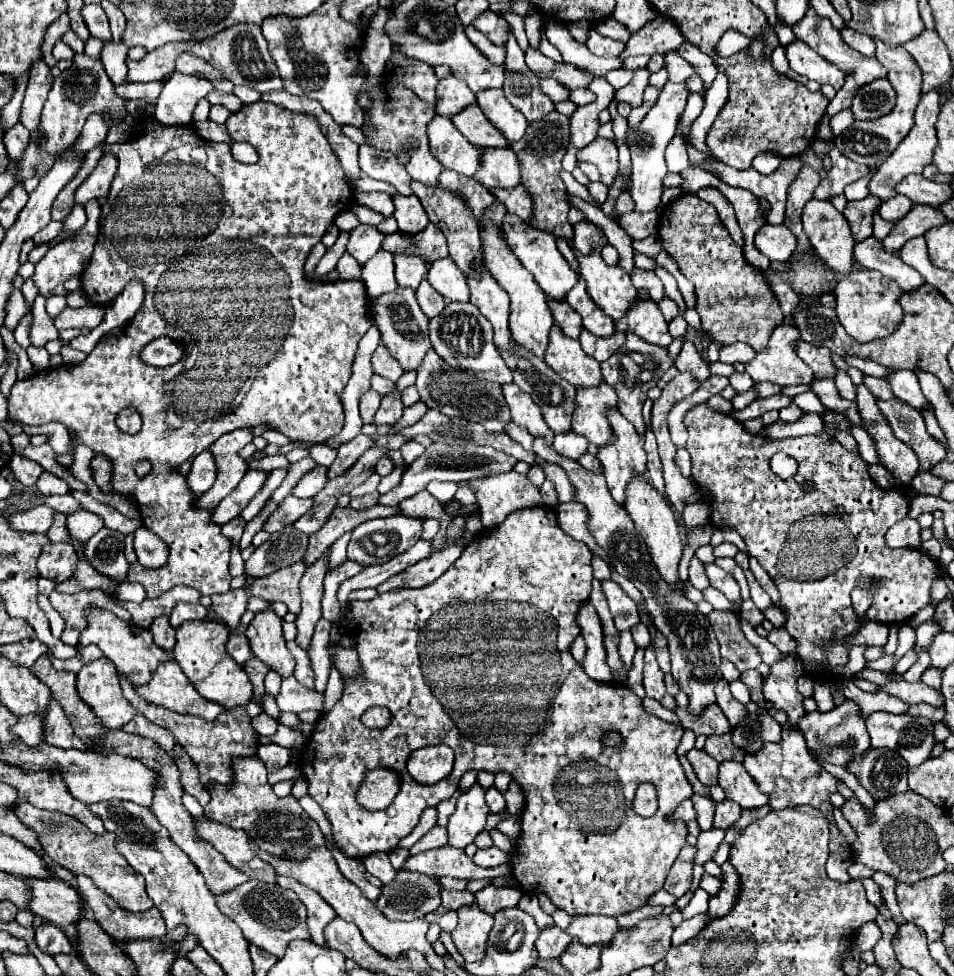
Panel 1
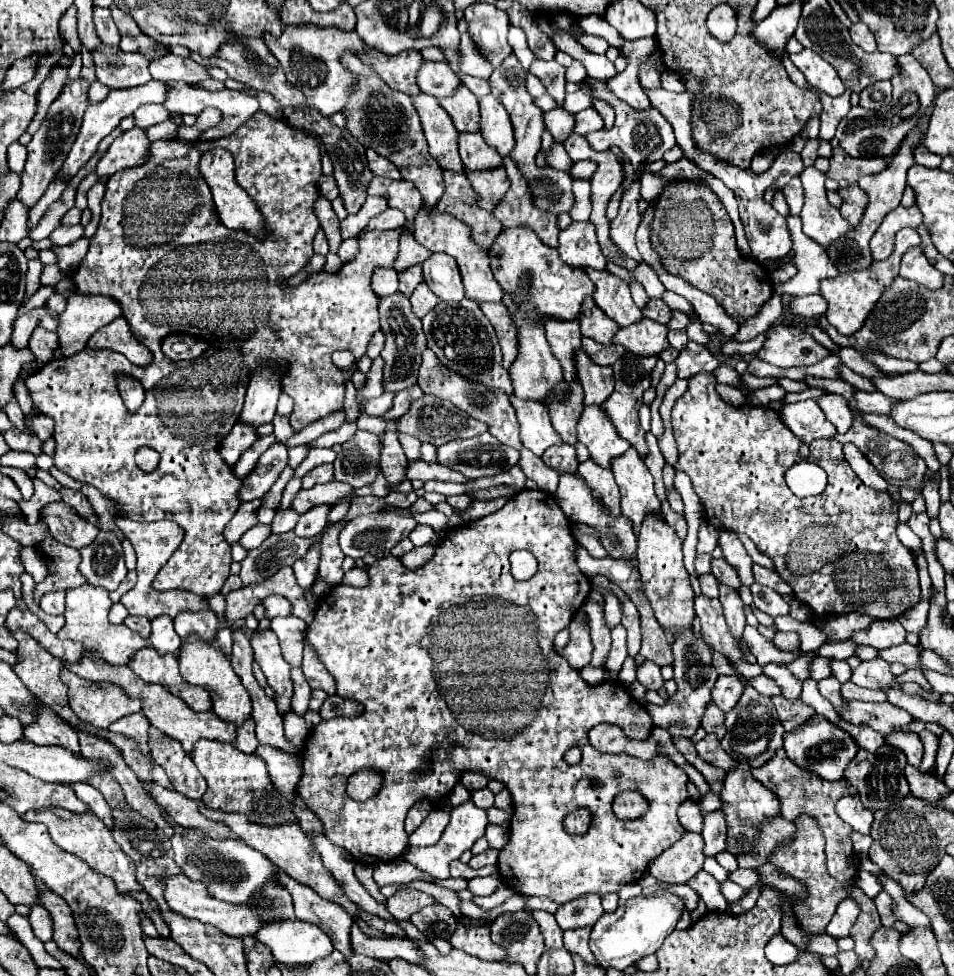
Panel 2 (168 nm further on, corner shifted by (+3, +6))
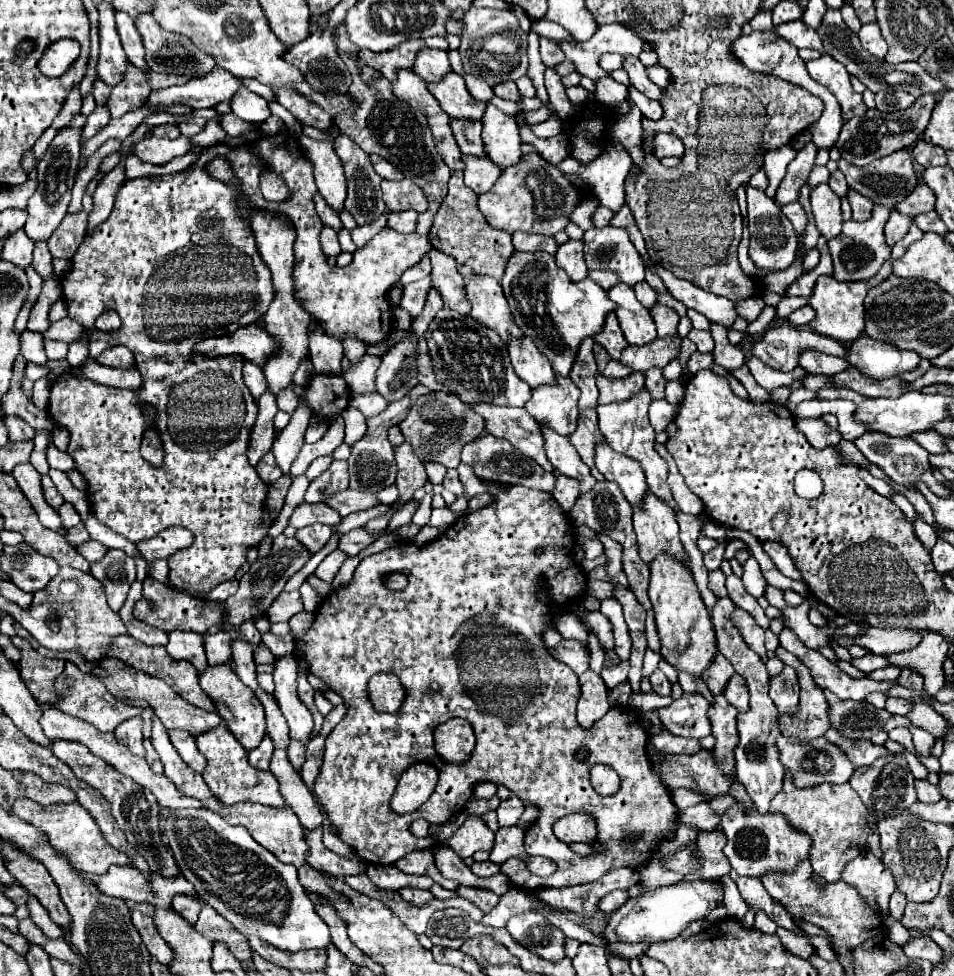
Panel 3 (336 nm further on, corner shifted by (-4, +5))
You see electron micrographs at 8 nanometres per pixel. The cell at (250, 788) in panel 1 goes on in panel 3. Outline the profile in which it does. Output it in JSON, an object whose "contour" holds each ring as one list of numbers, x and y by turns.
{"contour":[[218,726,216,730,204,732,202,736,196,738,196,742,198,742,198,750,208,760,206,770,202,774,204,782,208,784,212,794,224,806,232,806,232,804,238,804,238,802,254,802,254,804,258,802,258,804,264,804,264,806,270,806,270,808,284,808,286,806,286,800,278,792,276,776,272,772,256,770,254,766,250,766,244,746,240,746,240,742,230,734,230,730,226,726]]}

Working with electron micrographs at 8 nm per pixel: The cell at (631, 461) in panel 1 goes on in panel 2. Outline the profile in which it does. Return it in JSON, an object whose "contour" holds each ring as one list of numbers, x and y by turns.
{"contour":[[633,447,623,457,617,457,611,467,613,467,615,481,617,481,619,493,621,493,621,511,631,521,633,531,639,533,643,519,647,515,661,515,661,505,659,505,659,499,655,497,655,491,653,491,653,477]]}

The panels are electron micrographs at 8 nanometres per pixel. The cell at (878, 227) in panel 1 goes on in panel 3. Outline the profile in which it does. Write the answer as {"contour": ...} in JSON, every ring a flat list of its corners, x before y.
{"contour":[[874,204,872,218,864,222,848,220,842,224,840,236,828,240,828,248,834,260,834,278,836,280,868,280,872,278,886,260,890,260,890,248,886,246,884,240,884,226,888,222,888,216,894,208,884,206,884,204]]}

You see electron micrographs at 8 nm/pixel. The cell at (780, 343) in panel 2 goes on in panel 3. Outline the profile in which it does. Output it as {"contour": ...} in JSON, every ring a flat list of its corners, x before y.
{"contour":[[802,350,798,356,798,364,810,374,828,374,828,376,834,376,848,368,848,362,844,362,842,358,832,358,818,350]]}

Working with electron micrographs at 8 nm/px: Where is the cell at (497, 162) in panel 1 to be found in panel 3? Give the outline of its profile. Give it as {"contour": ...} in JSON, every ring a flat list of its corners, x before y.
{"contour":[[452,120,452,132,454,138,460,146,462,154,470,154,470,156,480,156,484,158,486,154,486,146,482,142,480,130,482,130,482,122,470,122,470,120]]}

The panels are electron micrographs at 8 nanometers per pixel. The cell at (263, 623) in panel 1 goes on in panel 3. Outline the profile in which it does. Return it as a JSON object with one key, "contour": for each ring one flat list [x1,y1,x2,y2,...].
{"contour":[[286,654,282,658,274,660,274,698,290,726,290,738,308,742,308,736,312,732,312,714,310,710,300,702,296,692,296,676,298,676,298,662,292,654]]}

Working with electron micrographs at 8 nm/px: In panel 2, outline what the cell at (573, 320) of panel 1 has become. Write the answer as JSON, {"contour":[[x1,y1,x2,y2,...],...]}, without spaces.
{"contour":[[549,319,545,323,545,335,551,345,553,355,559,359,563,367,565,381,577,381,575,371,575,353,581,349,581,333,579,333,579,321,555,321]]}

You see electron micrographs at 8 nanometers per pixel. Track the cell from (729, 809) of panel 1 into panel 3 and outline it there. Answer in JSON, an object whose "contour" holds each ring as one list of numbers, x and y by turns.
{"contour":[[720,828,710,832,700,832,696,838,696,846,698,846,698,854,704,858,704,866,698,872,702,878,718,880,730,872,730,862,724,854,726,836,722,834]]}

